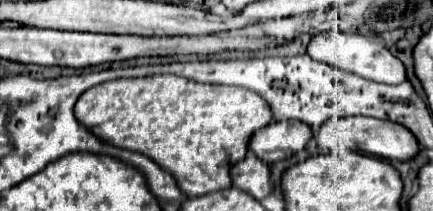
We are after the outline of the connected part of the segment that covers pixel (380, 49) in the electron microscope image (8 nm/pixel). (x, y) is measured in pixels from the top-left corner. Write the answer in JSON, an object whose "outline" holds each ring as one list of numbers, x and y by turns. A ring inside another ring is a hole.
{"outline":[[337,28,321,32,313,36,313,40,307,46,307,54,317,60,331,66,339,66,339,70,349,70,361,78,383,82,383,84,401,84,405,80,405,68,399,58,395,58,381,40,369,38,363,34,345,34]]}

